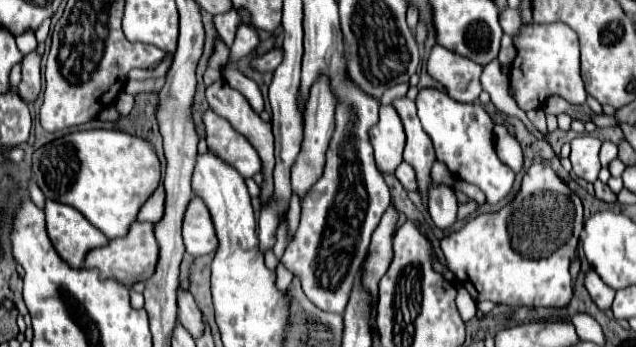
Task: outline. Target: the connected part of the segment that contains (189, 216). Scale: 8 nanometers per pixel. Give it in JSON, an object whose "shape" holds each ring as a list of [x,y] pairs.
{"shape":[[[193,198],[187,206],[183,218],[183,242],[185,242],[185,250],[195,258],[213,254],[219,246],[215,226],[211,222],[211,214],[201,198]]]}

